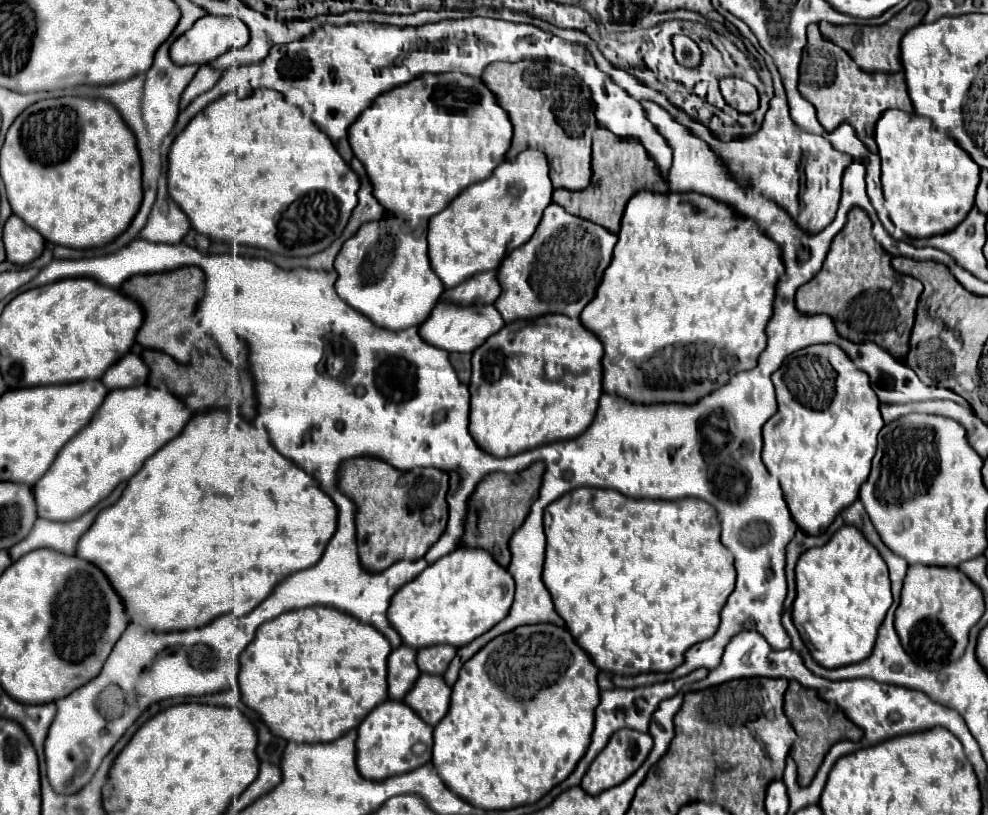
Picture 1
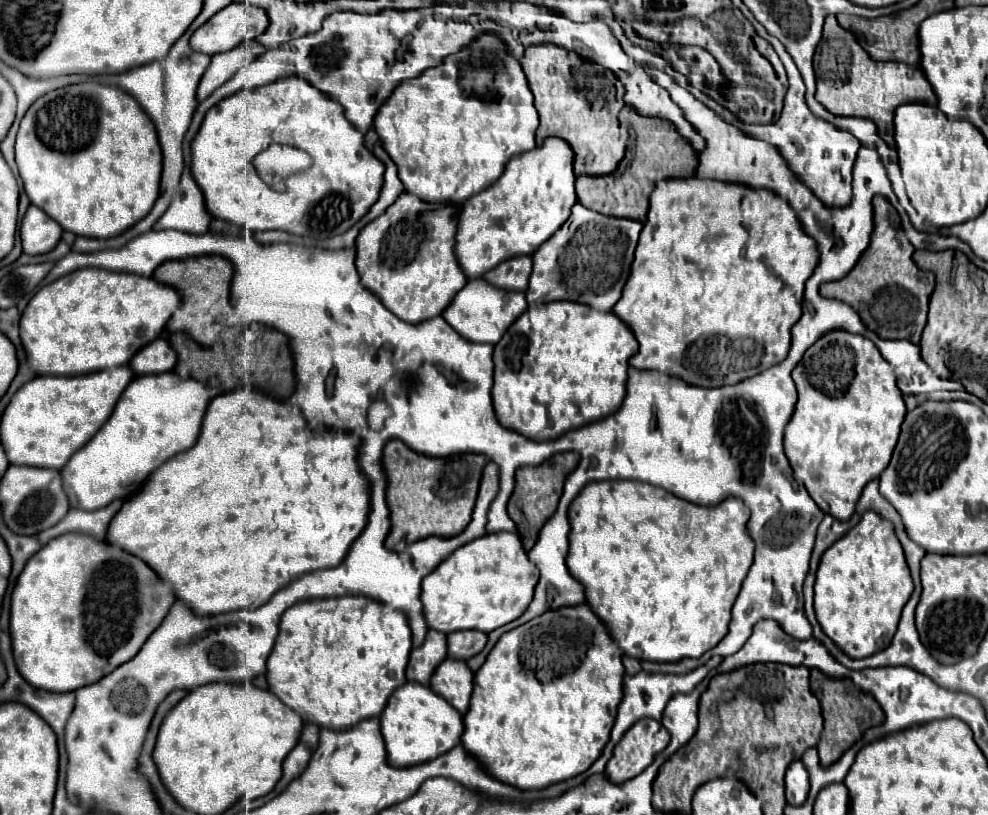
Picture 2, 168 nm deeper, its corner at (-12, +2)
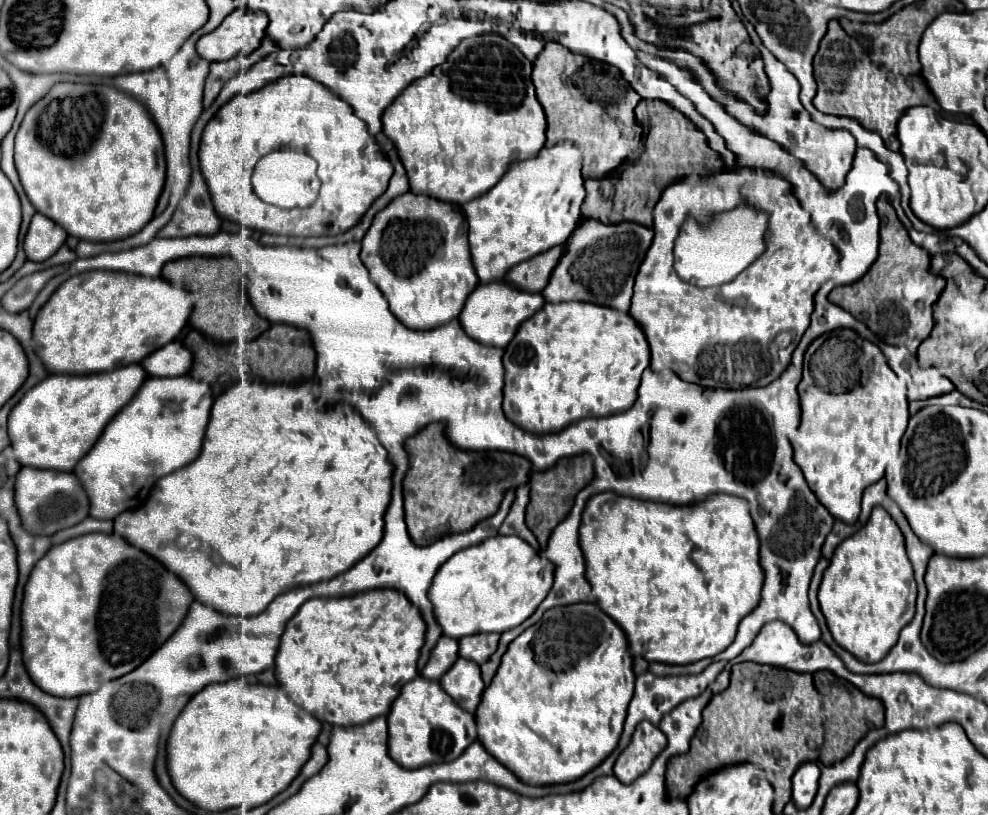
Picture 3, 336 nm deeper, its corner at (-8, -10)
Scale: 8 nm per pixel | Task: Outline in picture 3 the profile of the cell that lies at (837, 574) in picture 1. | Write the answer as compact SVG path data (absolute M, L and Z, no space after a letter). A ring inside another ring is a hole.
M874 507L868 523L836 547L824 571L818 601L836 643L860 661L876 663L896 645L900 629L912 621L916 593L904 535L888 511Z

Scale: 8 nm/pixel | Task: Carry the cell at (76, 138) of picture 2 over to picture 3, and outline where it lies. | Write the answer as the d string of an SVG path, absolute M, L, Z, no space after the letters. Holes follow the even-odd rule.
M56 83L28 109L16 133L14 161L36 211L86 241L116 241L140 231L152 219L166 179L164 143L154 119L140 101L110 85Z

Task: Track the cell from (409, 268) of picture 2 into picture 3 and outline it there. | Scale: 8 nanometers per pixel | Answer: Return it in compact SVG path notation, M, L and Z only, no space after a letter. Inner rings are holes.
M404 193L396 197L386 209L382 209L368 233L362 239L362 263L366 265L372 281L380 287L384 297L390 303L390 311L410 329L424 331L438 325L444 325L452 319L456 319L466 303L466 297L476 289L478 275L472 265L470 245L468 245L468 225L464 213L460 215L460 205L444 203L428 195L414 195Z

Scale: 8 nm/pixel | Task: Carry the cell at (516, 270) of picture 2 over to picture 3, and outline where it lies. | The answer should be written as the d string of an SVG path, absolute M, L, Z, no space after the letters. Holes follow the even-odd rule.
M562 243L560 247L552 247L552 251L544 251L536 257L532 257L528 263L520 263L520 267L512 267L512 271L508 271L506 279L514 285L520 287L524 291L532 291L538 293L548 285L548 279L554 271L554 267L558 265L560 257L564 255L566 243Z

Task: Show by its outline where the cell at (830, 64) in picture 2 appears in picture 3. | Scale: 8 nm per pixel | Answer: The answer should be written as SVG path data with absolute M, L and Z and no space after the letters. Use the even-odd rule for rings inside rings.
M836 19L830 21L828 33L820 41L820 49L814 57L814 77L818 83L814 105L822 113L856 119L864 129L876 131L878 135L882 135L886 147L892 151L900 149L896 123L908 107L930 105L934 109L940 109L922 75L912 75L910 87L908 87L902 75L894 75L892 71L884 71L880 65L876 65L870 59L868 51L860 45L860 41L850 37Z

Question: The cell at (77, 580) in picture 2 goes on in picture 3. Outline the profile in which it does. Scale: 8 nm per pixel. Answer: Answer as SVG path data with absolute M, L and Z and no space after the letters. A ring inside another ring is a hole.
M86 533L54 545L32 569L22 601L24 665L36 685L50 695L78 697L92 693L100 681L118 679L140 667L180 627L194 597L186 583L152 555L130 545L120 535Z

